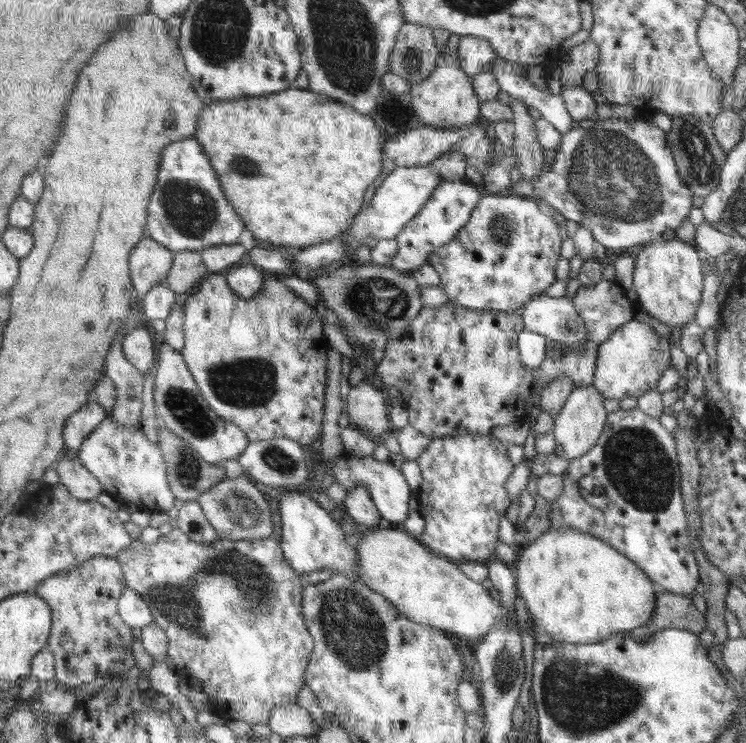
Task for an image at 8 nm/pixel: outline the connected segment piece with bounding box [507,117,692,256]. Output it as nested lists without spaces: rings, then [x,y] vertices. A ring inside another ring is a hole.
[[[610,117],[603,121],[595,119],[589,128],[572,127],[562,133],[552,170],[540,175],[535,182],[510,184],[507,193],[541,197],[564,218],[588,228],[595,240],[603,244],[612,256],[630,246],[656,241],[668,228],[677,230],[680,222],[688,219],[692,208],[692,191],[681,179],[673,151],[664,142],[664,132],[652,121],[640,118],[626,120]]]

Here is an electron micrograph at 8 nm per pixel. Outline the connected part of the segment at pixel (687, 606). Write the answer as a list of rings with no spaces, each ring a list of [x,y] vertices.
[[[659,591],[657,594],[657,608],[654,615],[645,626],[629,631],[636,641],[646,642],[657,632],[666,628],[681,628],[698,636],[704,630],[704,615],[696,610],[690,596],[677,595]]]

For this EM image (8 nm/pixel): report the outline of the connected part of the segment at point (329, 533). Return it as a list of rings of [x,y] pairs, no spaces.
[[[281,491],[280,500],[278,500],[280,505],[278,514],[280,524],[282,524],[280,540],[285,559],[289,561],[290,567],[294,568],[294,571],[298,572],[300,576],[324,568],[345,573],[351,578],[356,576],[355,571],[358,570],[357,546],[346,540],[340,524],[334,522],[334,518],[324,508],[320,508],[308,494],[300,493],[300,491]]]

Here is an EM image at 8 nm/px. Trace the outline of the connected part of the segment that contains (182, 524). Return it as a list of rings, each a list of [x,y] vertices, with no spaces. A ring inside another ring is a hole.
[[[195,501],[184,503],[179,511],[180,514],[176,518],[176,526],[190,540],[202,544],[212,544],[212,542],[216,542],[219,539],[217,529],[209,523],[208,518],[205,517],[201,510],[201,506]]]

